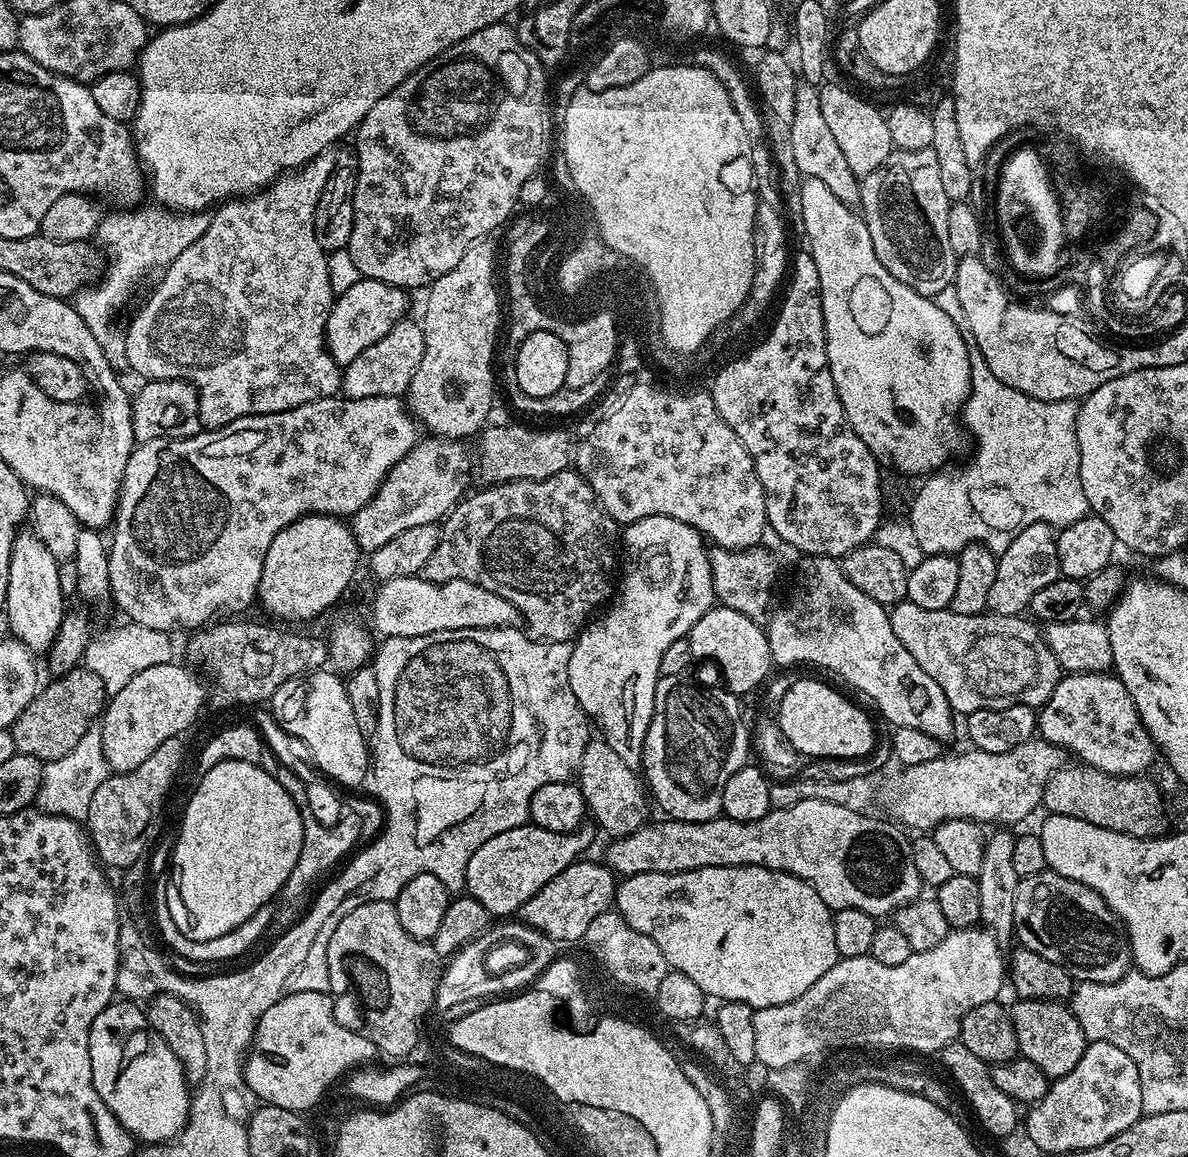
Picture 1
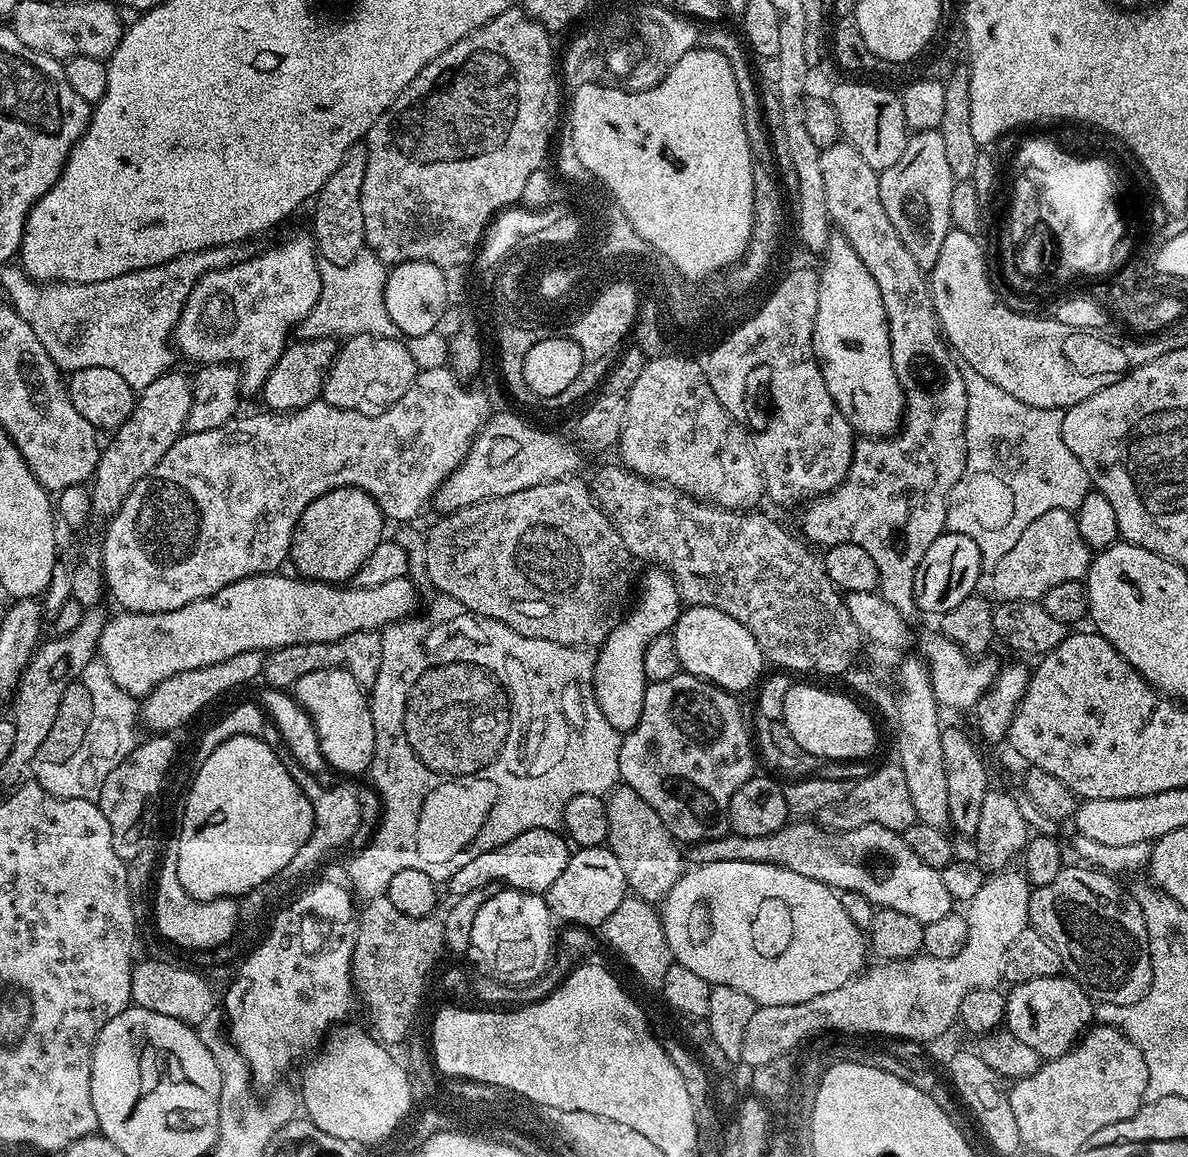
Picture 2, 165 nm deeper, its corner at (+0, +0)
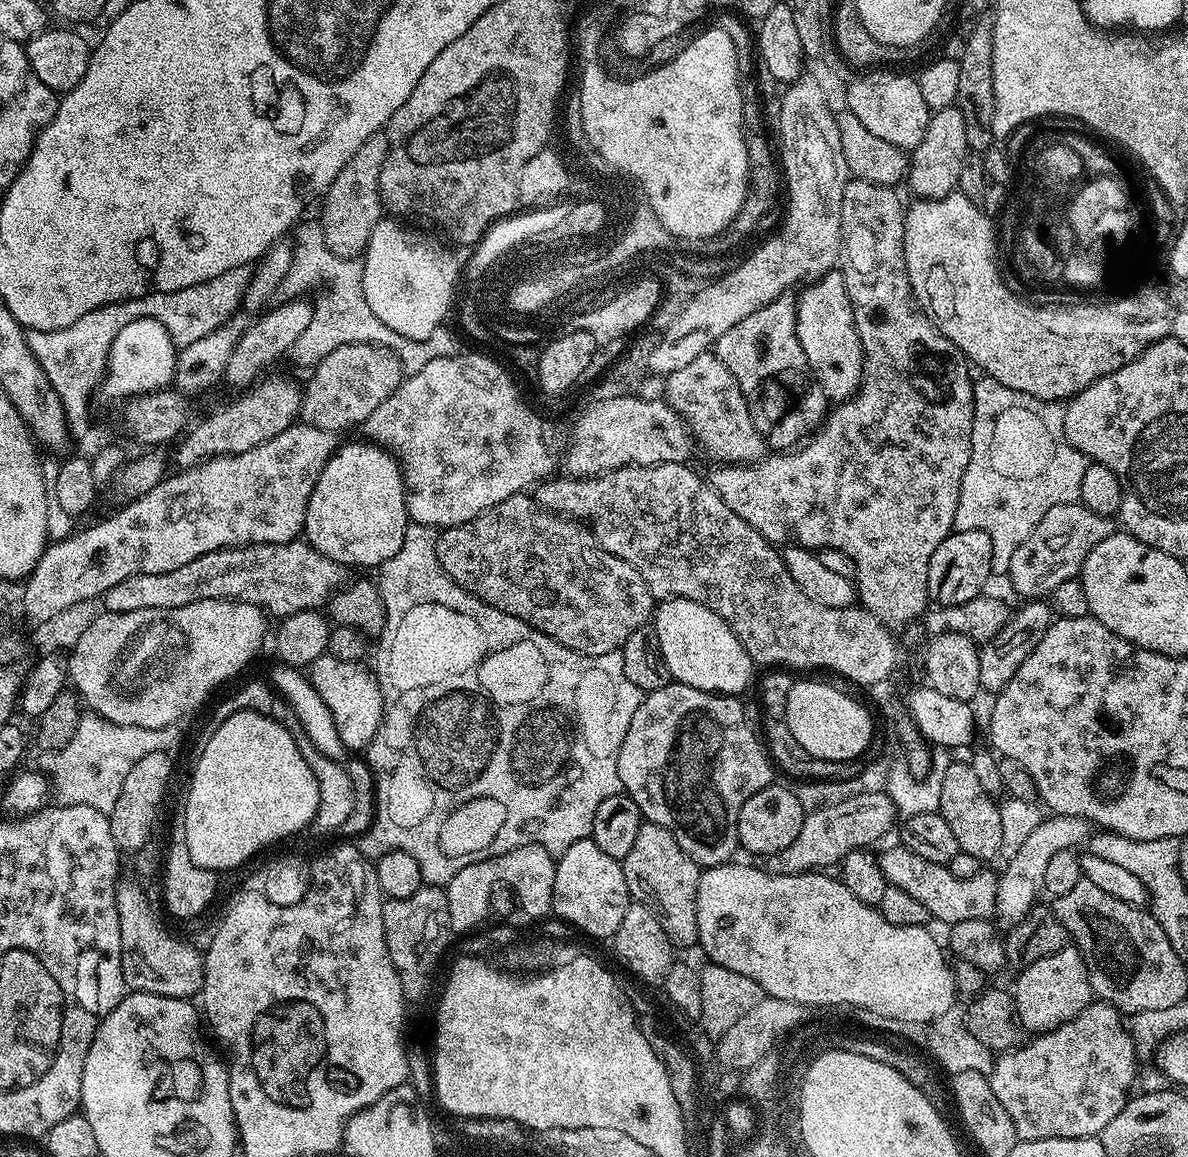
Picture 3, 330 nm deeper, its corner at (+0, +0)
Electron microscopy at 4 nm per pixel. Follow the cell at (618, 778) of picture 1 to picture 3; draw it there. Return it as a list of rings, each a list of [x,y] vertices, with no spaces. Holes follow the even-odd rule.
[[[641,823],[634,846],[630,846],[630,854],[626,854],[622,863],[629,897],[654,910],[662,930],[666,930],[666,938],[670,938],[677,949],[695,945],[698,941],[696,895],[702,869],[678,846],[674,834],[657,824]]]

